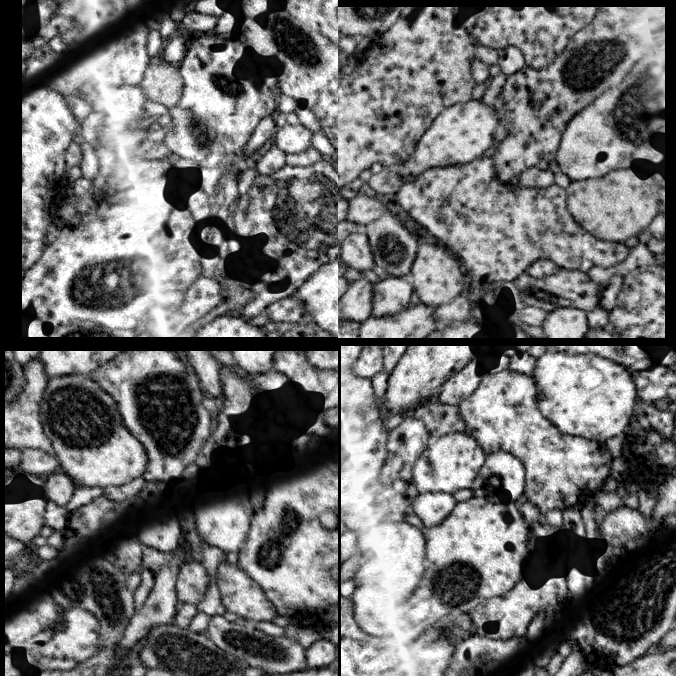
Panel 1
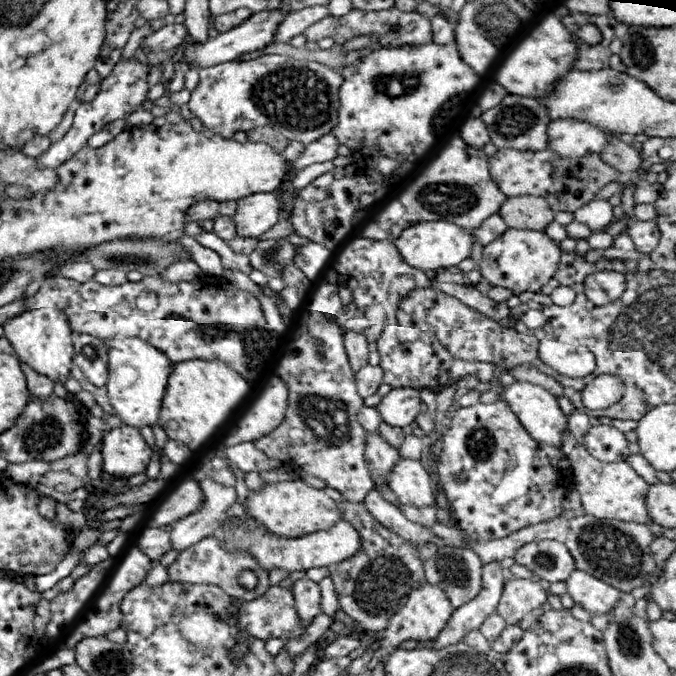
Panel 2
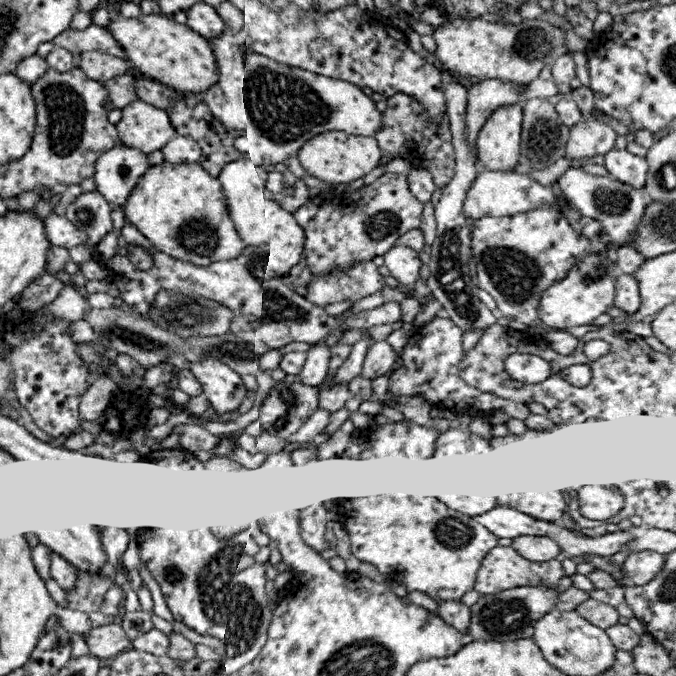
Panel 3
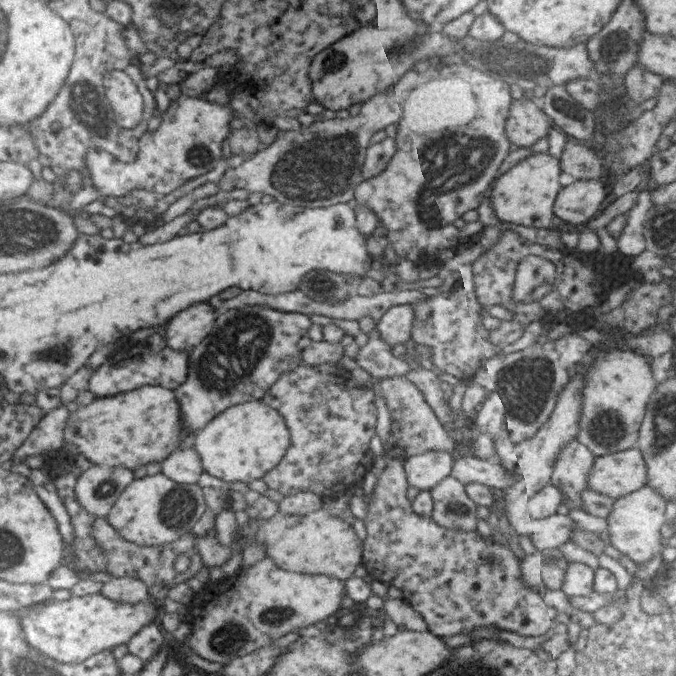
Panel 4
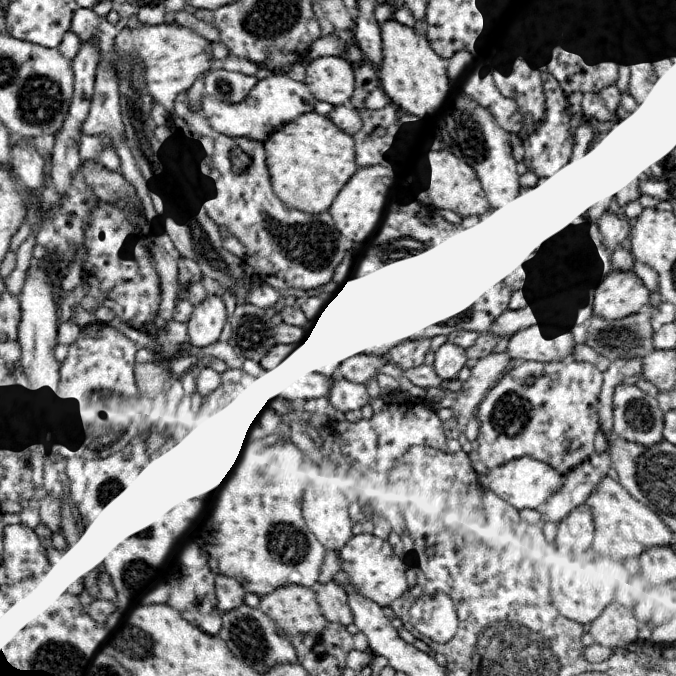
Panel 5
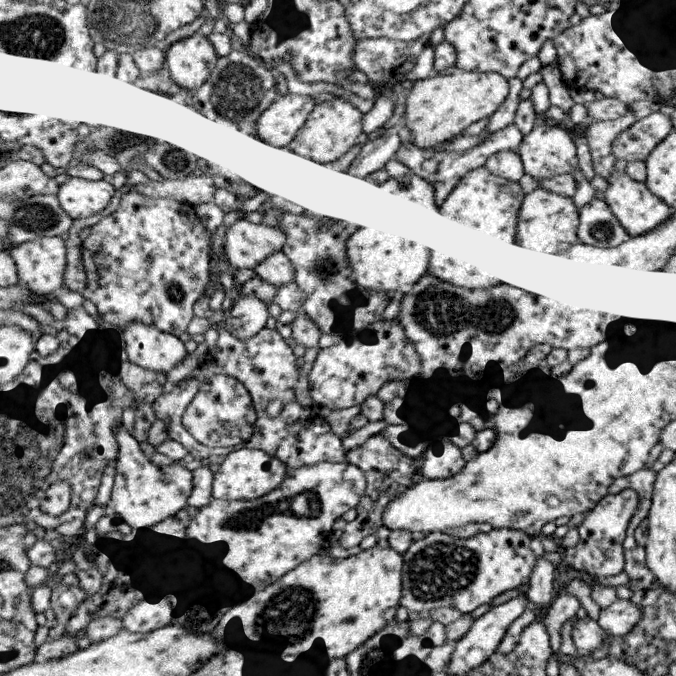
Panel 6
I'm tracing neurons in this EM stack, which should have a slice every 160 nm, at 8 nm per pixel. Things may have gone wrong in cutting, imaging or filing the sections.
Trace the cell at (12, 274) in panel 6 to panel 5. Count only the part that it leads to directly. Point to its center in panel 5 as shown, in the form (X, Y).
(661, 563)

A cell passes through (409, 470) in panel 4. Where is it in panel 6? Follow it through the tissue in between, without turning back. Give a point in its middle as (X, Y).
(248, 316)

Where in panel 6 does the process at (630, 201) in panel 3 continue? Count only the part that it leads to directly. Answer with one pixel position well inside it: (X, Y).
(82, 199)

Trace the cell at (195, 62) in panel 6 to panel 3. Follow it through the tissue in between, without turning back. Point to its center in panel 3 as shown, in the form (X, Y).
(497, 140)

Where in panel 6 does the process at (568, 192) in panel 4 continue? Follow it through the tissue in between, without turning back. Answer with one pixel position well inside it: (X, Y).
(143, 494)

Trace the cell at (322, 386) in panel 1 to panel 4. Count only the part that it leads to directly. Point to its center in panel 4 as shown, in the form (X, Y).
(413, 429)

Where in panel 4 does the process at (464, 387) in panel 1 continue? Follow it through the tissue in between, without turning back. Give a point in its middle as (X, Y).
(128, 589)

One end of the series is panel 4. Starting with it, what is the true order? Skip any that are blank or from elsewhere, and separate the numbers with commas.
4, 1, 3, 5, 2, 6

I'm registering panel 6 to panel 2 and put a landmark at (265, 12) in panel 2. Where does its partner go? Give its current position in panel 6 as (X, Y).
(495, 645)

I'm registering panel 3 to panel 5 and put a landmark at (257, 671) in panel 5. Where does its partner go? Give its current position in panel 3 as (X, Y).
(517, 638)

